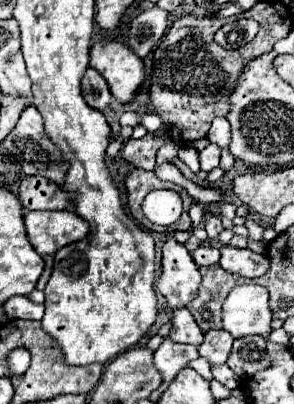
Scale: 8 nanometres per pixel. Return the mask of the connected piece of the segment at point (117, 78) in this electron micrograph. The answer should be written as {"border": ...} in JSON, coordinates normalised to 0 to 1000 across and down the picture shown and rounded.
{"border":[[[401,101],[320,106],[306,126],[306,166],[361,196],[381,235],[408,255],[449,250],[490,196],[483,146]]]}

